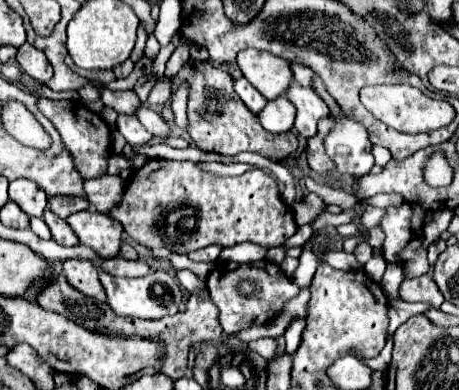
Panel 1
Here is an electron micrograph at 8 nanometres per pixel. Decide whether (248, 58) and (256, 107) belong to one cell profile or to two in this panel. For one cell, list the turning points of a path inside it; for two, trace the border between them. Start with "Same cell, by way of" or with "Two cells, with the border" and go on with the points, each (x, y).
Two cells, with the border (244, 78), (268, 101)

